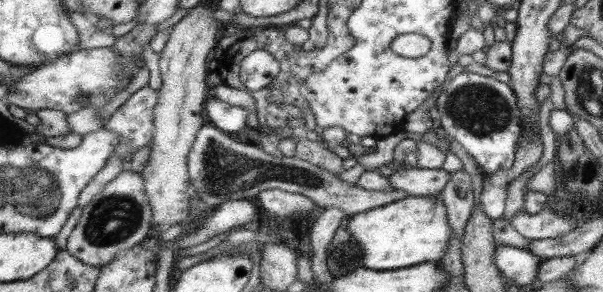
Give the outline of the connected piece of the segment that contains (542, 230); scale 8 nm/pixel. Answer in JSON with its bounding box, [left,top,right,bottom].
[511,207,576,241]

